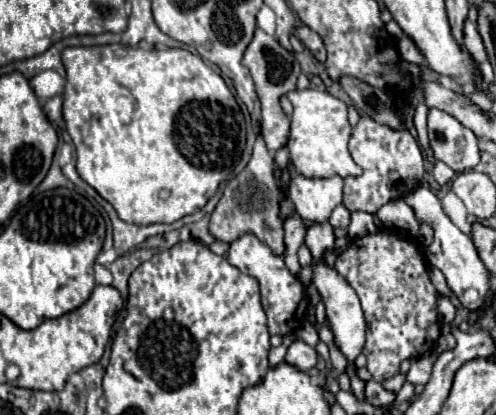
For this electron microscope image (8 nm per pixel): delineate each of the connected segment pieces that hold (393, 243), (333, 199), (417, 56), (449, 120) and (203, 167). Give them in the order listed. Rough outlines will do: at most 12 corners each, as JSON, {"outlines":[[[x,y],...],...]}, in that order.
{"outlines":[[[396,232],[334,268],[360,296],[366,370],[384,382],[432,350],[438,292]],[[340,176],[290,182],[302,220],[326,222],[342,204]],[[402,38],[398,48],[406,62],[424,62],[422,52],[410,38]],[[430,108],[436,160],[456,174],[480,162],[474,132]],[[64,48],[76,168],[124,222],[206,206],[246,144],[182,48]]]}

